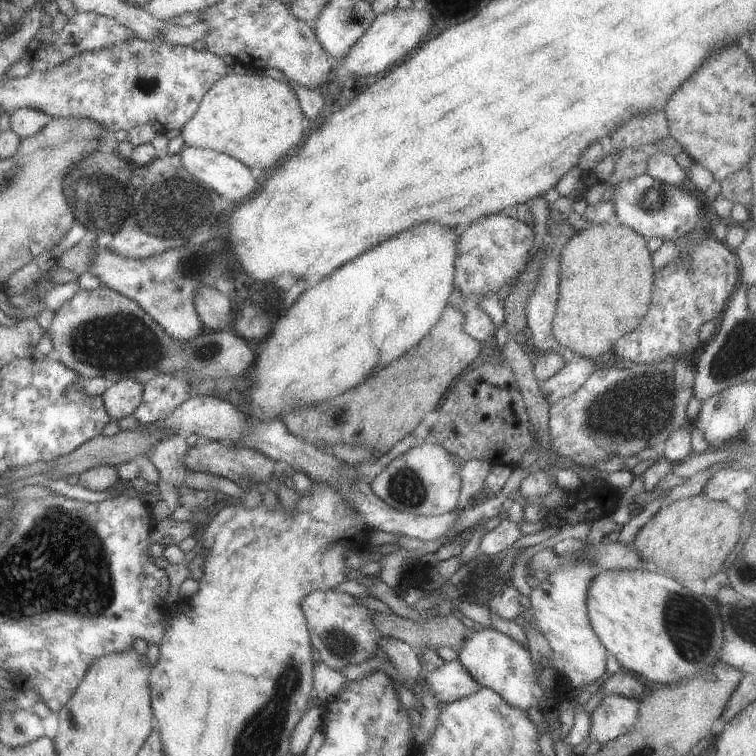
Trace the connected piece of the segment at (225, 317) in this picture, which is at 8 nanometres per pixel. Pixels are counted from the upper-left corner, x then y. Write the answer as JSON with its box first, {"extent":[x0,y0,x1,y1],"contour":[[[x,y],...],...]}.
{"extent":[193,286,235,331],"contour":[[[199,286],[193,296],[193,306],[206,330],[223,331],[231,326],[231,320],[235,318],[229,295],[225,296],[215,287]]]}

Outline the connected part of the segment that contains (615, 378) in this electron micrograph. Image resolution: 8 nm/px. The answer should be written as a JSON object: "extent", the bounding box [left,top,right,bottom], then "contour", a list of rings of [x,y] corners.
{"extent":[549,357,694,467],"contour":[[[668,357],[629,368],[595,369],[579,388],[549,405],[549,452],[594,467],[607,458],[625,458],[643,448],[661,446],[673,430],[690,425],[685,407],[692,396],[693,361],[694,357]]]}

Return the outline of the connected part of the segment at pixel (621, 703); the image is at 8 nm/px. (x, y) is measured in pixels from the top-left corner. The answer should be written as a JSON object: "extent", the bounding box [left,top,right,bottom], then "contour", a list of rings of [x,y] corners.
{"extent":[587,694,638,744],"contour":[[[614,694],[603,695],[589,716],[587,740],[605,744],[633,726],[638,700]]]}

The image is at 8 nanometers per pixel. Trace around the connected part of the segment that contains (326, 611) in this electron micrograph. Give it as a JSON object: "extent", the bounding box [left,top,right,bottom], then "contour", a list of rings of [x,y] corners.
{"extent":[301,590,382,673],"contour":[[[317,590],[301,600],[301,610],[305,616],[309,642],[317,650],[319,660],[327,668],[339,673],[339,670],[347,664],[359,664],[373,657],[382,634],[377,632],[373,624],[373,611],[367,610],[353,596],[341,592]]]}

